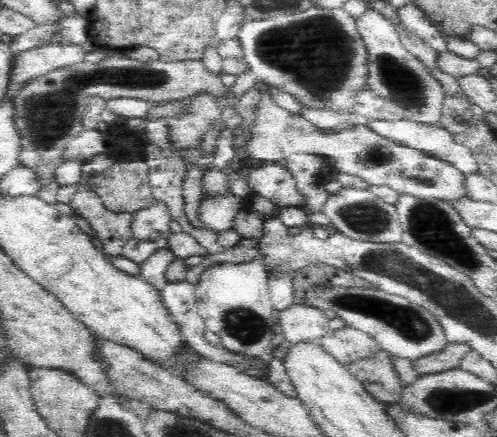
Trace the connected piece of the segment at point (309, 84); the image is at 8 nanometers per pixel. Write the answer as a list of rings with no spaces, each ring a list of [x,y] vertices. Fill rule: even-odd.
[[[310,6],[308,10],[296,14],[280,13],[270,18],[250,19],[242,25],[236,38],[235,48],[251,66],[249,73],[237,76],[233,91],[238,98],[248,92],[257,83],[274,85],[284,89],[294,99],[309,110],[322,110],[337,116],[345,116],[347,121],[360,117],[356,106],[357,96],[362,91],[372,91],[369,85],[370,65],[369,50],[354,18],[343,6],[328,8],[326,6]]]

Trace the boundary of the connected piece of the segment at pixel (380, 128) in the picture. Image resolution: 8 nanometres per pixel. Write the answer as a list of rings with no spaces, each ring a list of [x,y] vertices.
[[[402,120],[402,122],[368,122],[367,126],[383,138],[388,138],[400,146],[408,146],[417,150],[422,150],[430,155],[434,155],[440,160],[451,162],[454,167],[466,176],[480,175],[480,165],[474,154],[462,143],[459,143],[456,136],[447,132],[438,124],[420,123],[412,120]]]

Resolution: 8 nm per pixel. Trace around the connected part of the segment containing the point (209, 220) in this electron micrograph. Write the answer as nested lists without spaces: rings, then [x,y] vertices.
[[[236,195],[227,199],[212,199],[201,204],[203,221],[211,228],[229,231],[234,228],[235,216],[243,209],[243,200]]]

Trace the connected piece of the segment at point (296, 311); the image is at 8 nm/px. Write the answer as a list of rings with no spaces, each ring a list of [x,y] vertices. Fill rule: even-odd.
[[[292,305],[281,311],[278,329],[293,345],[320,342],[327,333],[329,319],[323,310],[308,305]]]

